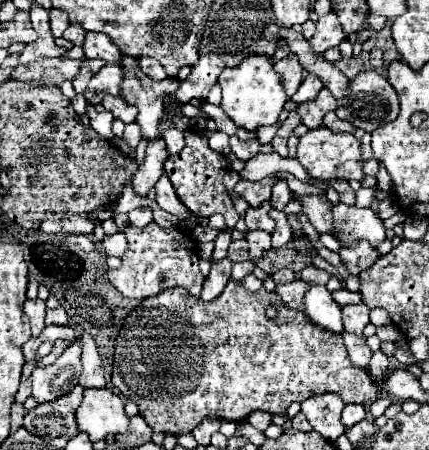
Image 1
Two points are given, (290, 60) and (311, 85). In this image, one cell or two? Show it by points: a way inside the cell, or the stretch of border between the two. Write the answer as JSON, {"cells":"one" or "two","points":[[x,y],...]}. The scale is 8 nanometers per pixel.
{"cells":"two","points":[[289,97],[292,97],[298,91],[298,88],[300,87],[302,80],[304,80],[304,78],[307,76],[307,73]]}

